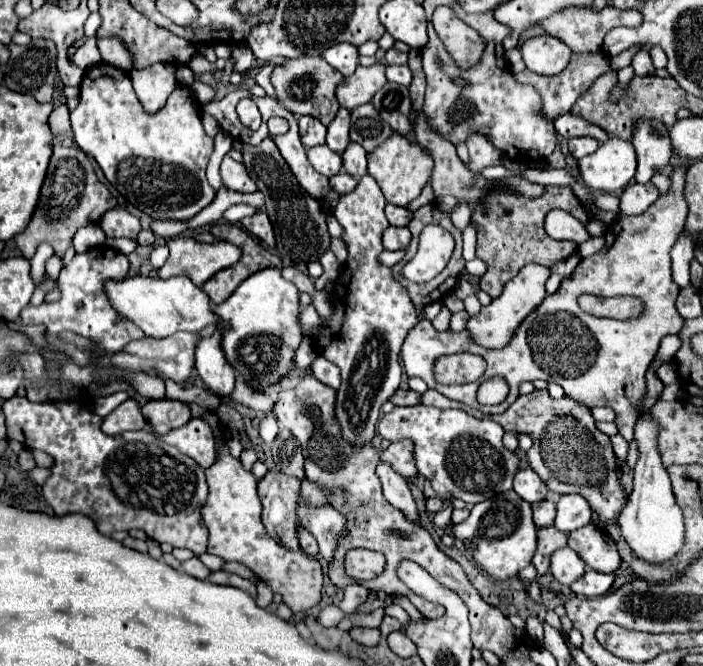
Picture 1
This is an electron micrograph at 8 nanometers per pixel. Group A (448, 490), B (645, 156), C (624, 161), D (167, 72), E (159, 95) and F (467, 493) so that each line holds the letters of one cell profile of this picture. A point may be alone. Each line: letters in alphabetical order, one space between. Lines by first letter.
A F
B
C
D E

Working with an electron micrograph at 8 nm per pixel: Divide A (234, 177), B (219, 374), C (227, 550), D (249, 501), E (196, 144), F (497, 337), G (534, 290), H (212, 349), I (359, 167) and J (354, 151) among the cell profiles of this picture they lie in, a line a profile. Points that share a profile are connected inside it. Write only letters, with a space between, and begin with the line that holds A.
A
B H
C D
E
F G
I J

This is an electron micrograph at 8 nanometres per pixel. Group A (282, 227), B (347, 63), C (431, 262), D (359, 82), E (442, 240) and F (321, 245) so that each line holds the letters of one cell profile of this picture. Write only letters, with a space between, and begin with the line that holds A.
A F
B
C E
D

